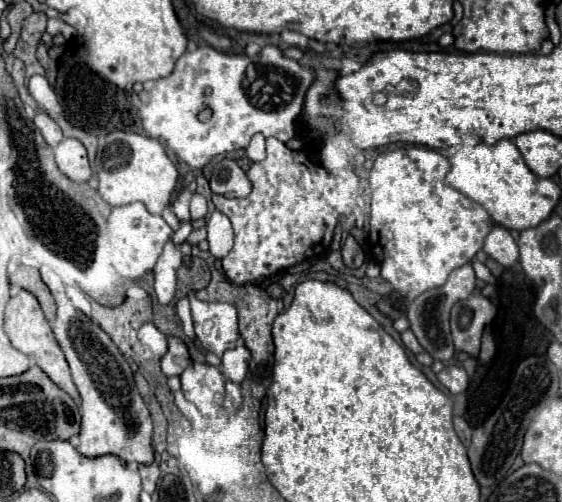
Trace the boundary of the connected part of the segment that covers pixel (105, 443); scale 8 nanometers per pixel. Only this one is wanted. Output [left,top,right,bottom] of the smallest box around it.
[41,268,153,464]

